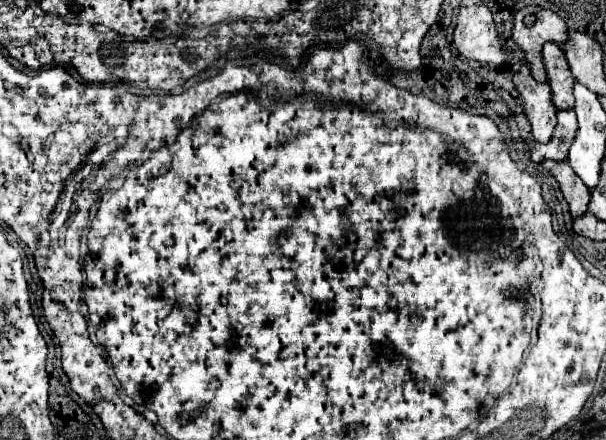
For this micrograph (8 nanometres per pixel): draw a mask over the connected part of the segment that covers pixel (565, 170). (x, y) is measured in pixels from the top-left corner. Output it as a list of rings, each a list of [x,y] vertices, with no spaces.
[[[544,161],[542,167],[546,167],[558,181],[560,191],[564,199],[570,205],[572,217],[584,215],[588,211],[588,199],[590,199],[590,189],[584,185],[584,181],[572,171],[568,161]]]

